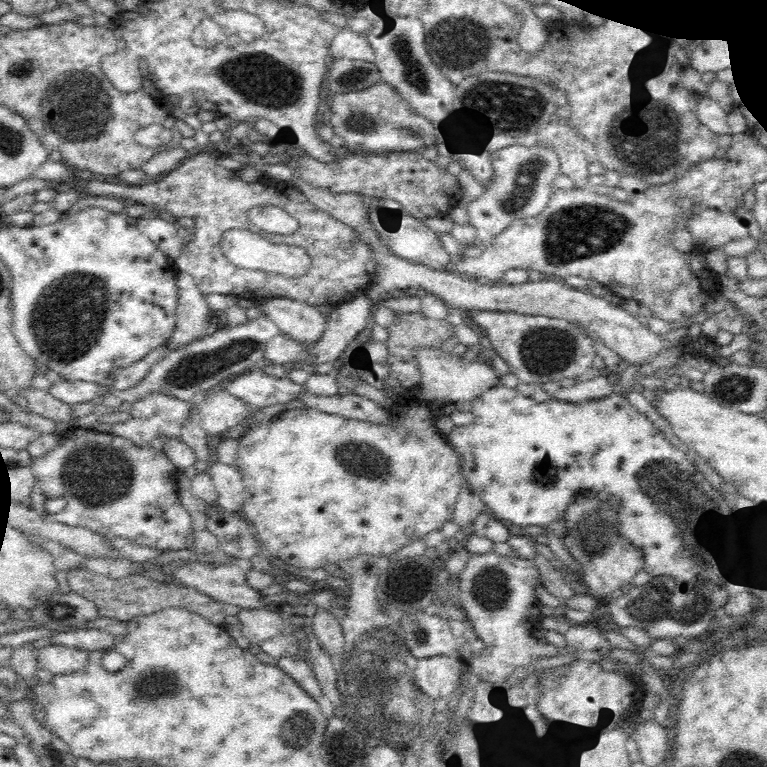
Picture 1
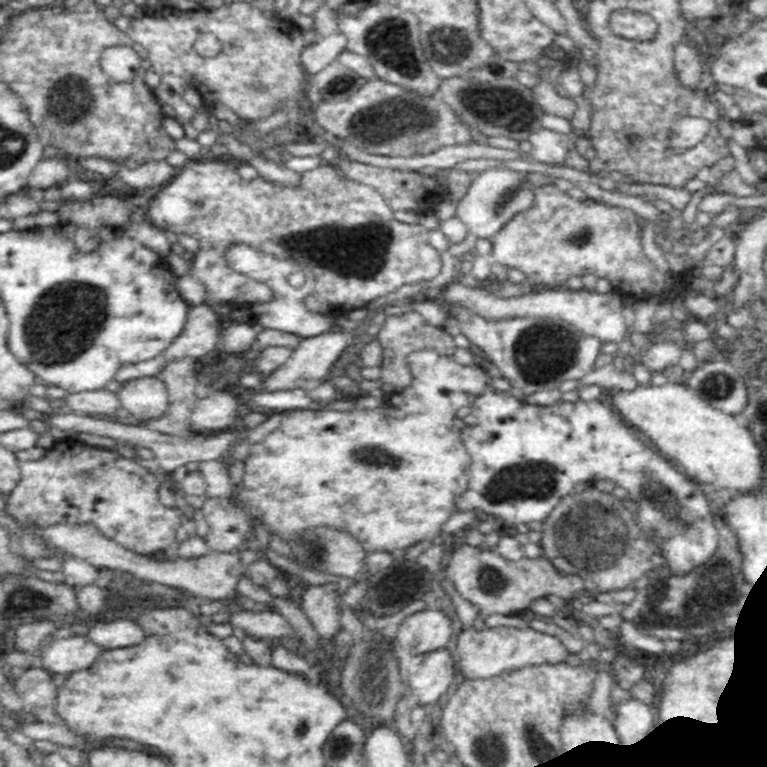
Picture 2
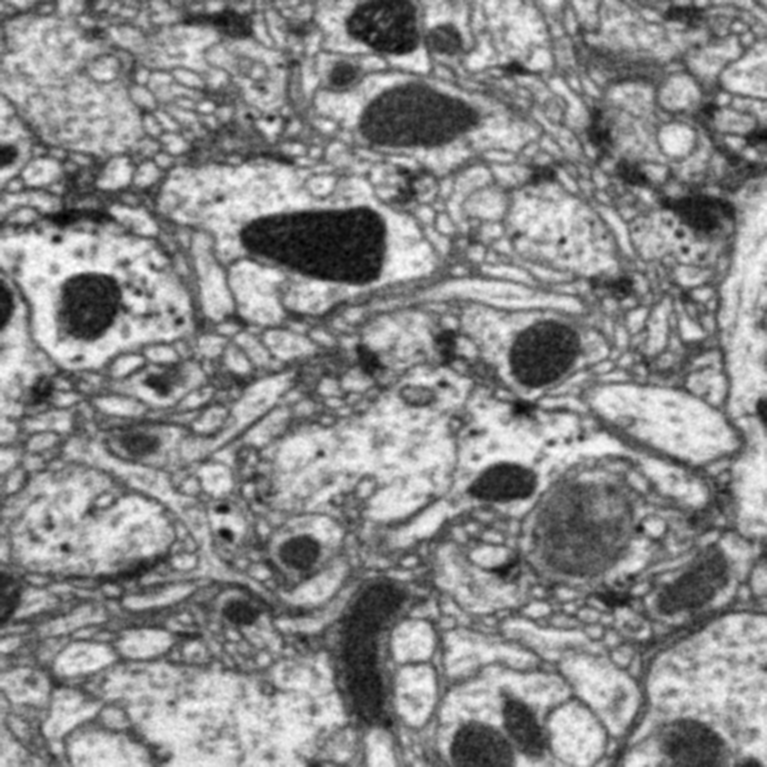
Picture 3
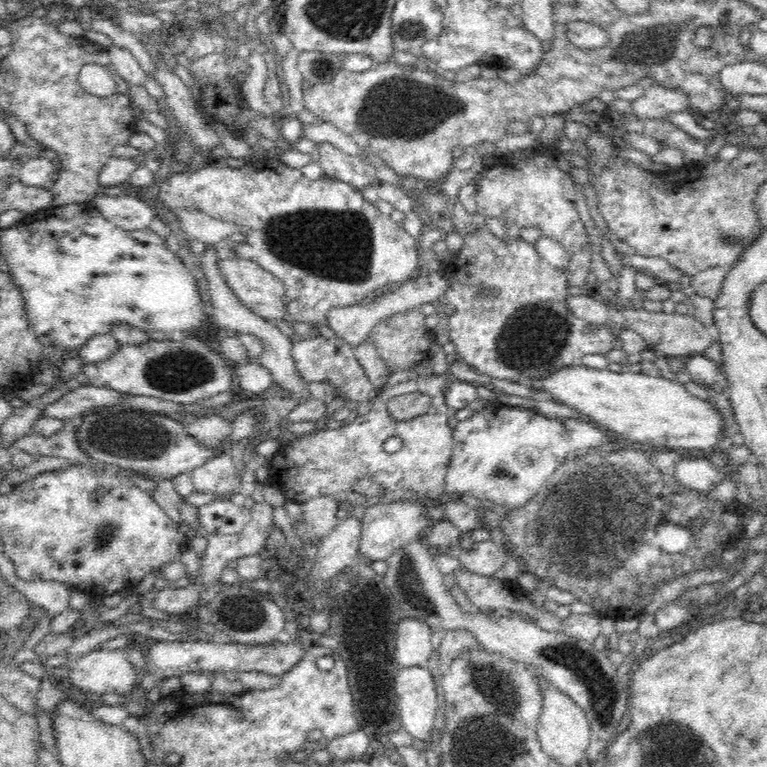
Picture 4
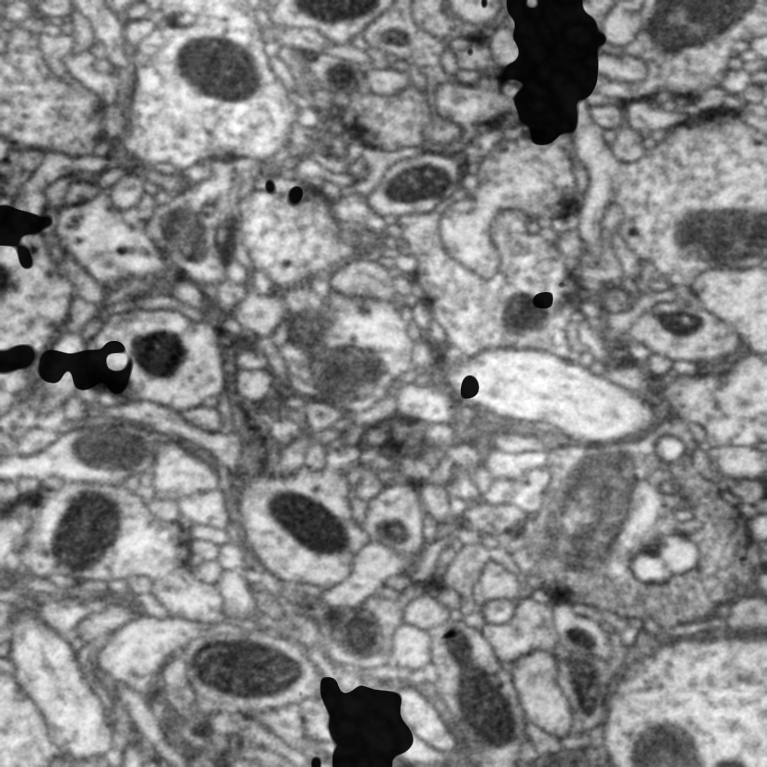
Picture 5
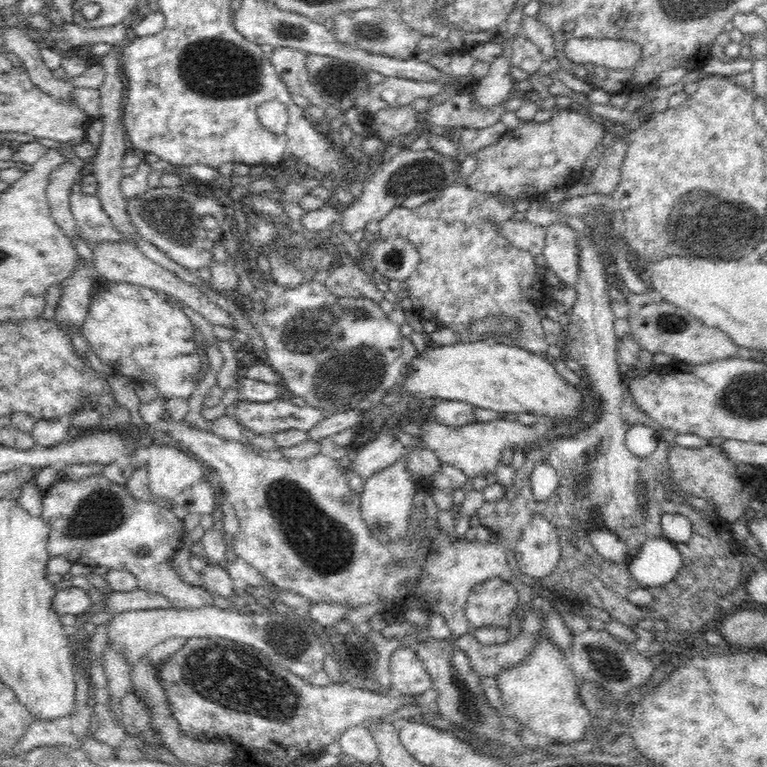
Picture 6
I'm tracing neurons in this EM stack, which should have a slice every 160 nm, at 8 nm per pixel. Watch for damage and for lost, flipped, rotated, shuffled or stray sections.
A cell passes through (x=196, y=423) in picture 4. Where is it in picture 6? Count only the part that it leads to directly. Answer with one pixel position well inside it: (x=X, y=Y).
(x=169, y=472)

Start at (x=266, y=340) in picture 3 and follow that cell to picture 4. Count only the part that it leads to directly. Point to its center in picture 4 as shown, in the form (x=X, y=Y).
(x=320, y=359)

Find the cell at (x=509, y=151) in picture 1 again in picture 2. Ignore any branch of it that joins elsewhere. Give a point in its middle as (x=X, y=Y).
(x=498, y=194)

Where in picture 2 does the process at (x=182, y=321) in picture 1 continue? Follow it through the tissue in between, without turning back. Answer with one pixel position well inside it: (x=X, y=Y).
(x=198, y=339)

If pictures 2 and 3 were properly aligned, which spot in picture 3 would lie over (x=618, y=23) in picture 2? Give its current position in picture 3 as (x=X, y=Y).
(x=615, y=20)

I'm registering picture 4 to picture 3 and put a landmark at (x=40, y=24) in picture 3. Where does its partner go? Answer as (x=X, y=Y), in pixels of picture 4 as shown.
(x=45, y=32)

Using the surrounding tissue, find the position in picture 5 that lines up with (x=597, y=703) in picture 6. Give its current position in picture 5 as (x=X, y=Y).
(x=577, y=690)

